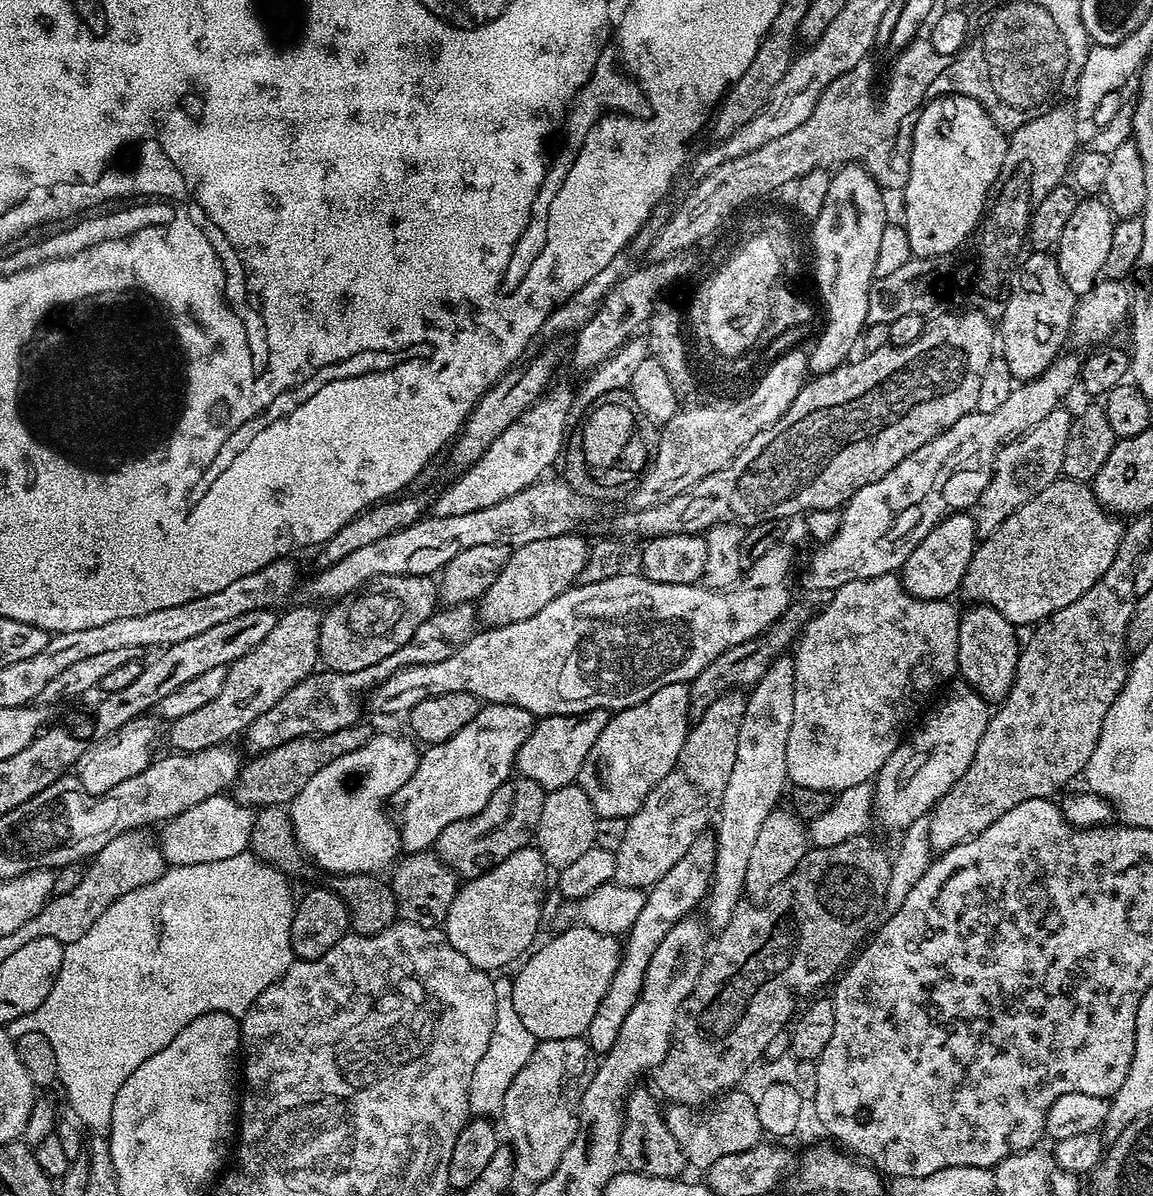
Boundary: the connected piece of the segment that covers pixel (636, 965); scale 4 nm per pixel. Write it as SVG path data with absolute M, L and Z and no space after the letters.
M711 831L701 832L694 842L690 842L690 848L686 850L686 854L682 854L682 858L678 858L678 862L674 862L674 866L670 866L670 870L666 874L662 874L662 878L657 884L653 884L651 888L647 889L642 910L638 910L638 918L634 918L634 926L629 928L626 933L628 941L626 939L623 941L620 965L618 970L614 970L610 990L606 990L606 996L602 998L602 1002L598 1002L598 1010L594 1013L594 1018L590 1018L586 1039L593 1052L597 1054L609 1052L614 1046L614 1042L618 1042L618 1030L622 1030L622 1022L626 1022L626 1014L630 1014L634 1002L638 1002L642 982L646 978L646 966L650 966L650 958L654 958L654 950L658 950L658 942L662 942L662 938L666 938L666 934L670 934L670 930L679 920L689 917L693 913L691 911L698 904L701 905L711 889L712 875L715 870L716 845L716 837Z

